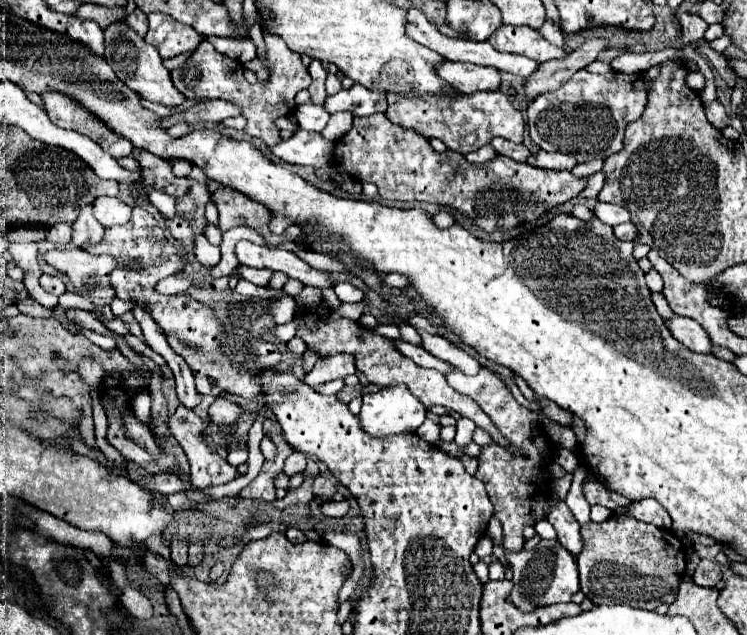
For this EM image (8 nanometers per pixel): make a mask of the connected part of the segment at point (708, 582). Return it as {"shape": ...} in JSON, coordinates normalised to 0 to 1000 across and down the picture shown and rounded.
{"shape":[[[940,880],[926,906],[929,918],[932,921],[940,921],[940,924],[956,924],[964,912],[967,912],[967,902],[964,902],[964,890],[956,887],[956,883],[948,883],[948,880]]]}

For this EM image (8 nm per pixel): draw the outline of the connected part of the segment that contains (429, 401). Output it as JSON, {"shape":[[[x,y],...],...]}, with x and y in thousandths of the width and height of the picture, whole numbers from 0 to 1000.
{"shape":[[[423,502],[423,506],[412,506],[410,515],[418,515],[420,509],[426,509],[423,528],[415,524],[415,521],[399,521],[396,528],[399,528],[402,534],[407,534],[410,543],[423,546],[423,553],[426,553],[428,559],[439,562],[439,559],[450,559],[450,556],[469,556],[469,559],[474,559],[474,565],[477,565],[477,578],[490,591],[490,597],[493,597],[495,603],[511,606],[511,609],[514,609],[514,606],[533,606],[533,603],[541,603],[541,606],[549,609],[552,619],[557,619],[557,625],[560,625],[562,631],[568,631],[570,641],[578,641],[578,638],[600,641],[600,644],[616,650],[618,657],[632,660],[632,663],[635,663],[643,676],[648,676],[667,701],[683,707],[685,713],[696,713],[696,707],[680,698],[680,691],[664,676],[664,669],[659,666],[659,660],[656,660],[651,650],[645,650],[645,644],[637,641],[637,635],[635,635],[629,625],[613,622],[613,619],[597,603],[597,597],[594,597],[594,591],[592,591],[589,584],[568,581],[568,578],[557,575],[552,565],[535,559],[535,556],[527,550],[527,543],[525,543],[522,534],[495,524],[495,521],[490,521],[487,515],[479,515],[479,509],[477,509],[477,506],[469,506],[469,502],[455,502],[455,506],[444,506],[444,509],[439,509],[436,502]]]}

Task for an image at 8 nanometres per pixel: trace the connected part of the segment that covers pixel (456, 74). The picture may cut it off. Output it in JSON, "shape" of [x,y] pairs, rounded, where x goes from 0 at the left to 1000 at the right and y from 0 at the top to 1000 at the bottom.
{"shape":[[[594,96],[586,102],[586,118],[597,124],[616,146],[637,143],[667,143],[672,131],[672,115],[659,106],[643,106],[632,99],[605,99]]]}

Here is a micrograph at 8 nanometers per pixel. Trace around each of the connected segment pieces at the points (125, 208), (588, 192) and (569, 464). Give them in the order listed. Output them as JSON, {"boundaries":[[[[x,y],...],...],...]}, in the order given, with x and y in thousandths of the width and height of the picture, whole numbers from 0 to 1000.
{"boundaries":[[[[131,310],[126,317],[126,342],[139,354],[166,354],[177,342],[177,326],[158,310]]],[[[801,269],[787,282],[787,294],[779,301],[779,310],[798,310],[806,291],[809,291],[809,269]]],[[[747,707],[744,710],[744,729],[750,729],[758,742],[768,742],[771,732],[774,732],[774,723],[771,723],[771,713],[768,710],[760,710],[760,707]]]]}

